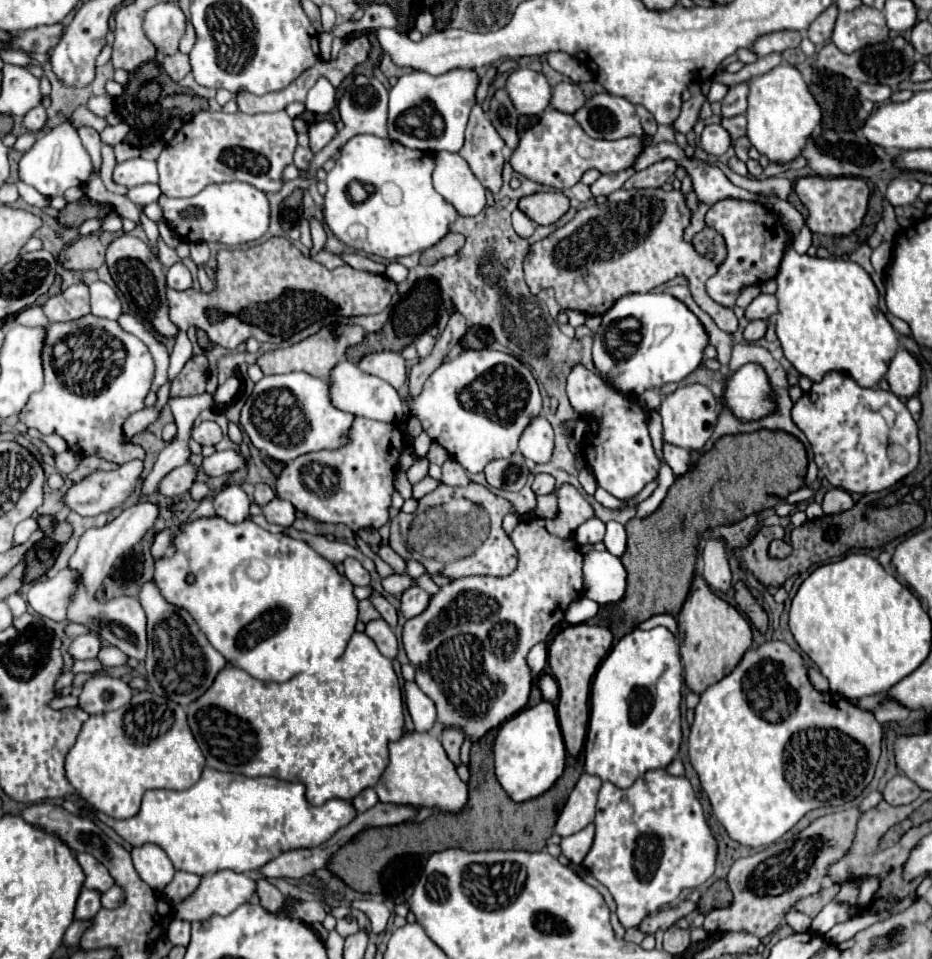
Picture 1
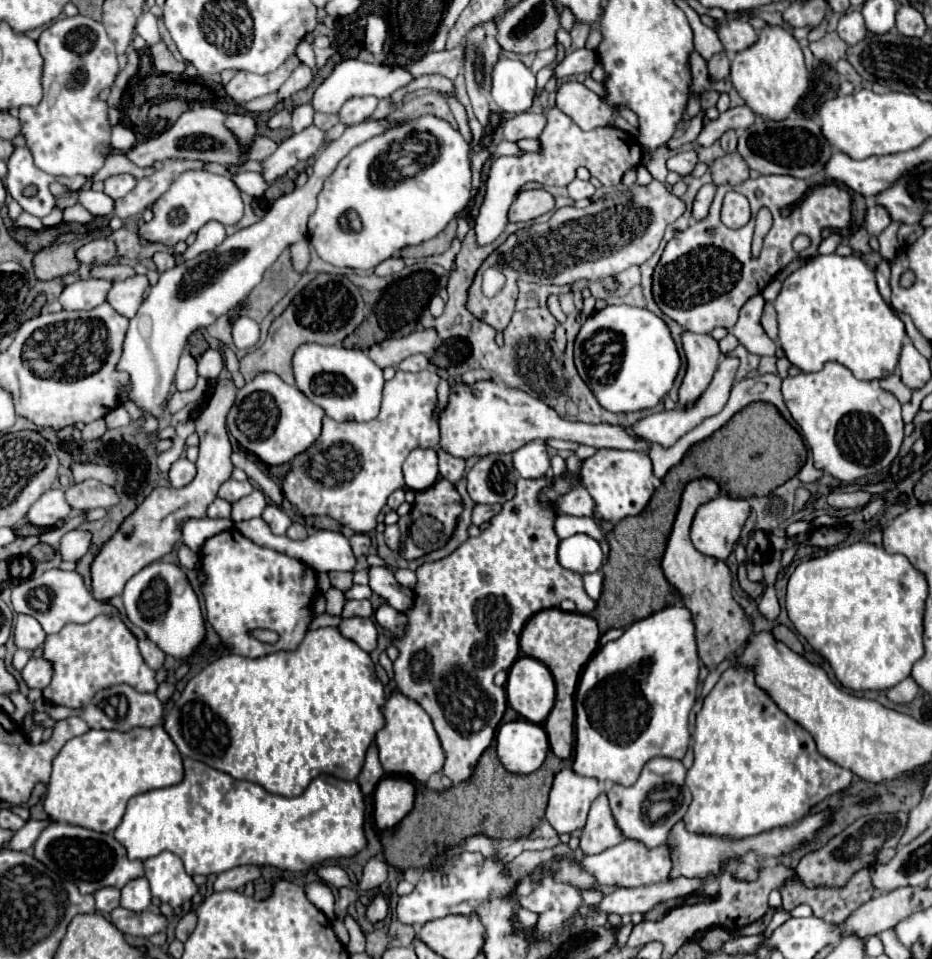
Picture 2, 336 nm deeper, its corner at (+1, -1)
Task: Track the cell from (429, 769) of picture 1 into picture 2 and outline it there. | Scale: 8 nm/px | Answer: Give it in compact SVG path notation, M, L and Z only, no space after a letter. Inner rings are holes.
M393 692L385 702L383 714L385 714L387 724L375 738L383 770L387 774L411 778L419 784L425 784L431 774L441 772L441 768L445 764L445 752L441 748L439 736L431 724L431 718L427 716L427 712L413 700L405 698L403 694Z

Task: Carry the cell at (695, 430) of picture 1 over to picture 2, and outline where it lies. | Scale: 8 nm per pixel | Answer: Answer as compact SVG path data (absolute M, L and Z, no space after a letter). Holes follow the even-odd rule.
M683 332L683 350L687 356L687 374L679 388L679 406L689 408L709 386L721 352L717 340L713 340L709 334L693 332Z

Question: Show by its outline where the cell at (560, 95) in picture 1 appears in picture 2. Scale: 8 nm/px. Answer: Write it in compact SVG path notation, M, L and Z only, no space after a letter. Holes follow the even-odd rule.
M523 112L515 114L513 118L503 122L503 136L509 142L521 140L521 138L537 138L547 124L547 114L539 112Z

